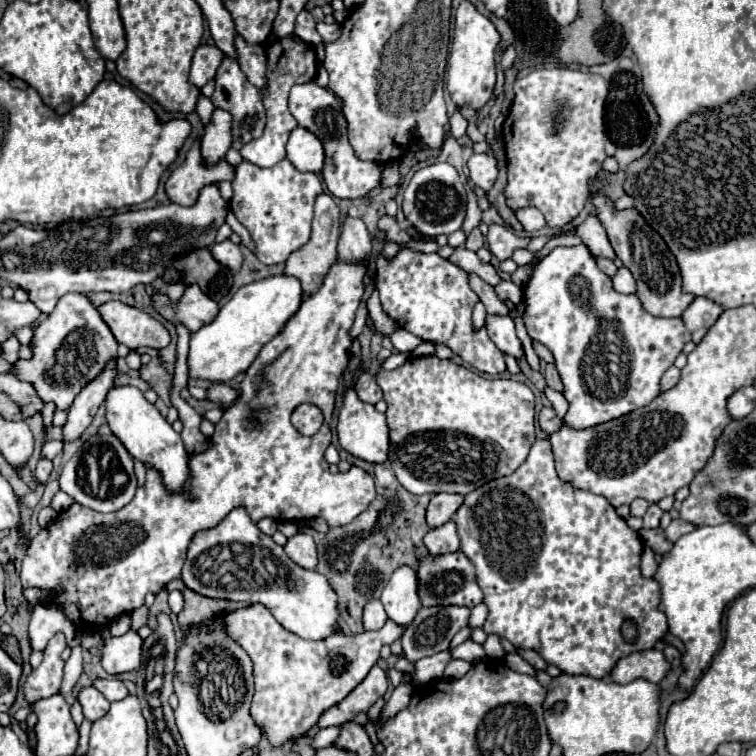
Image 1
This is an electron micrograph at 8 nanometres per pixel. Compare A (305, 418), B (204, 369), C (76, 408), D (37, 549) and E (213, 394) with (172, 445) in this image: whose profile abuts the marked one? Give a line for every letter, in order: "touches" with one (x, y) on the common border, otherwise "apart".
A: apart
B: apart
C: touches (107, 393)
D: touches (162, 479)
E: apart

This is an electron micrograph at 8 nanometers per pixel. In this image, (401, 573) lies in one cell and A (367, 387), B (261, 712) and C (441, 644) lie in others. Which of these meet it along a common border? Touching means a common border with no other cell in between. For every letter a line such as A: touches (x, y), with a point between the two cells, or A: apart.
A: apart
B: touches (395, 623)
C: touches (413, 619)

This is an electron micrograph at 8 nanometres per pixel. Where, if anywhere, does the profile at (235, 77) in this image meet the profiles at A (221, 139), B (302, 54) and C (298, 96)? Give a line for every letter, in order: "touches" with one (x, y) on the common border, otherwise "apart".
A: touches (230, 124)
B: touches (264, 124)
C: apart

